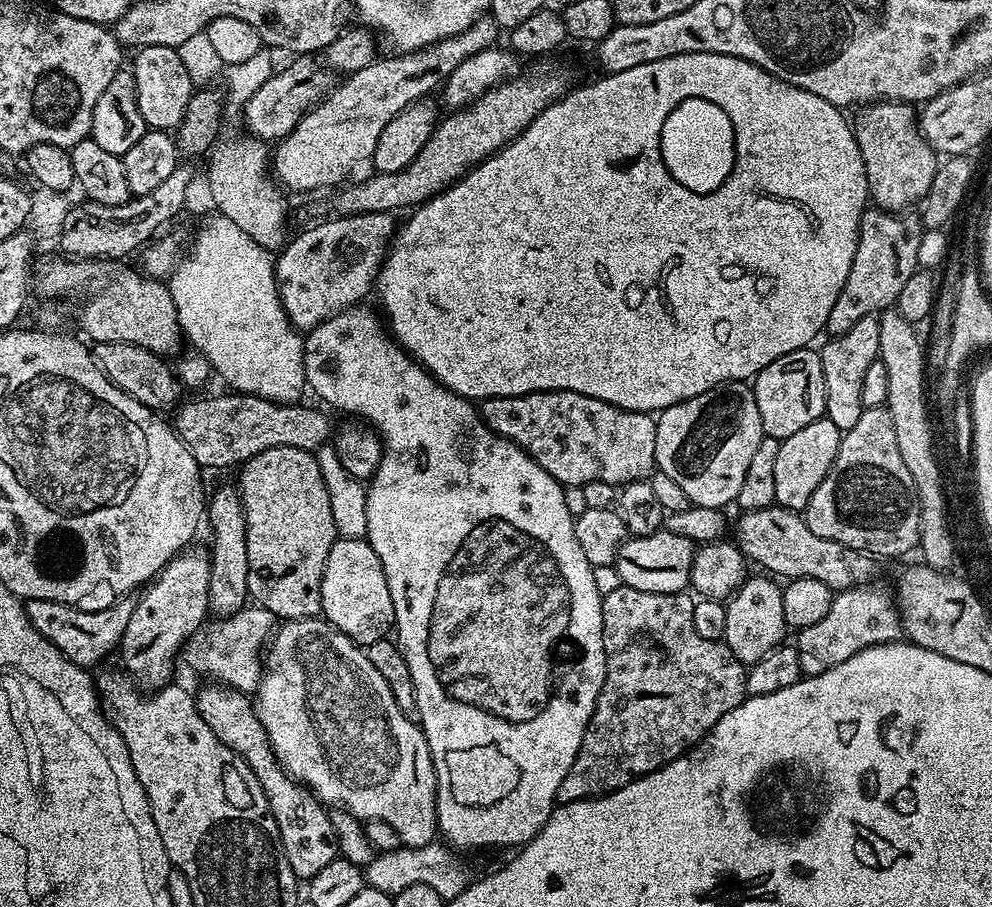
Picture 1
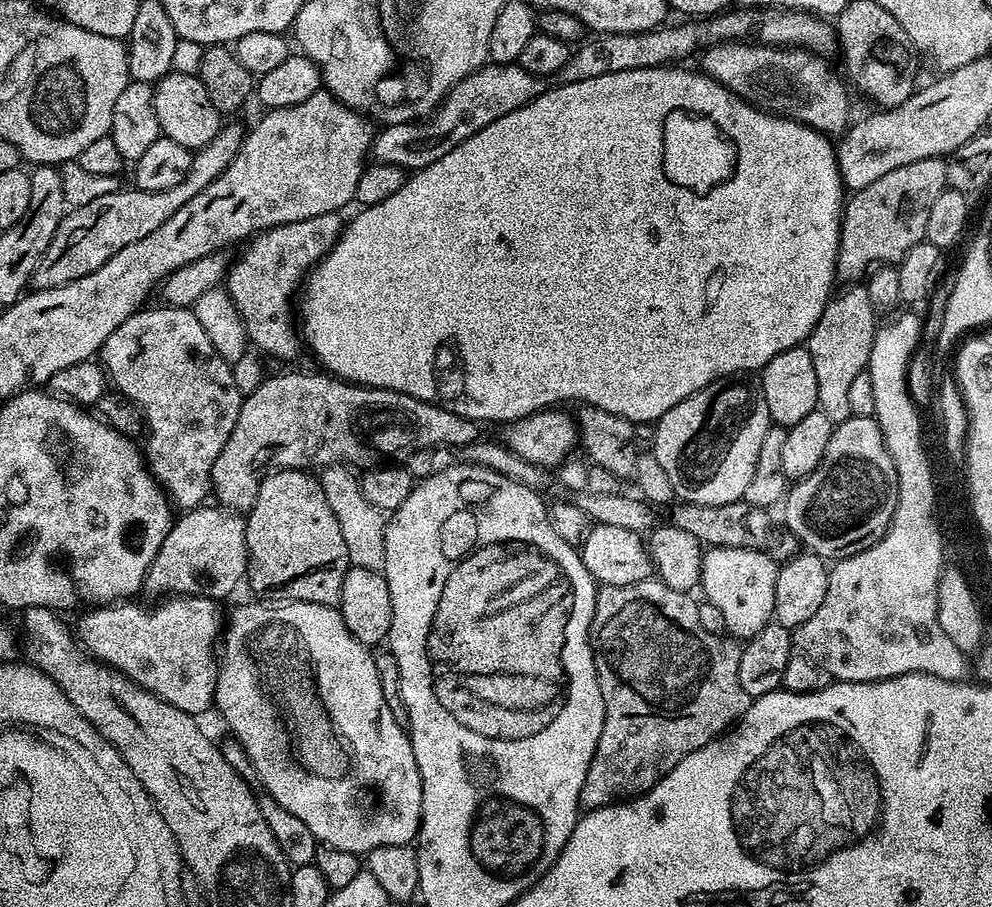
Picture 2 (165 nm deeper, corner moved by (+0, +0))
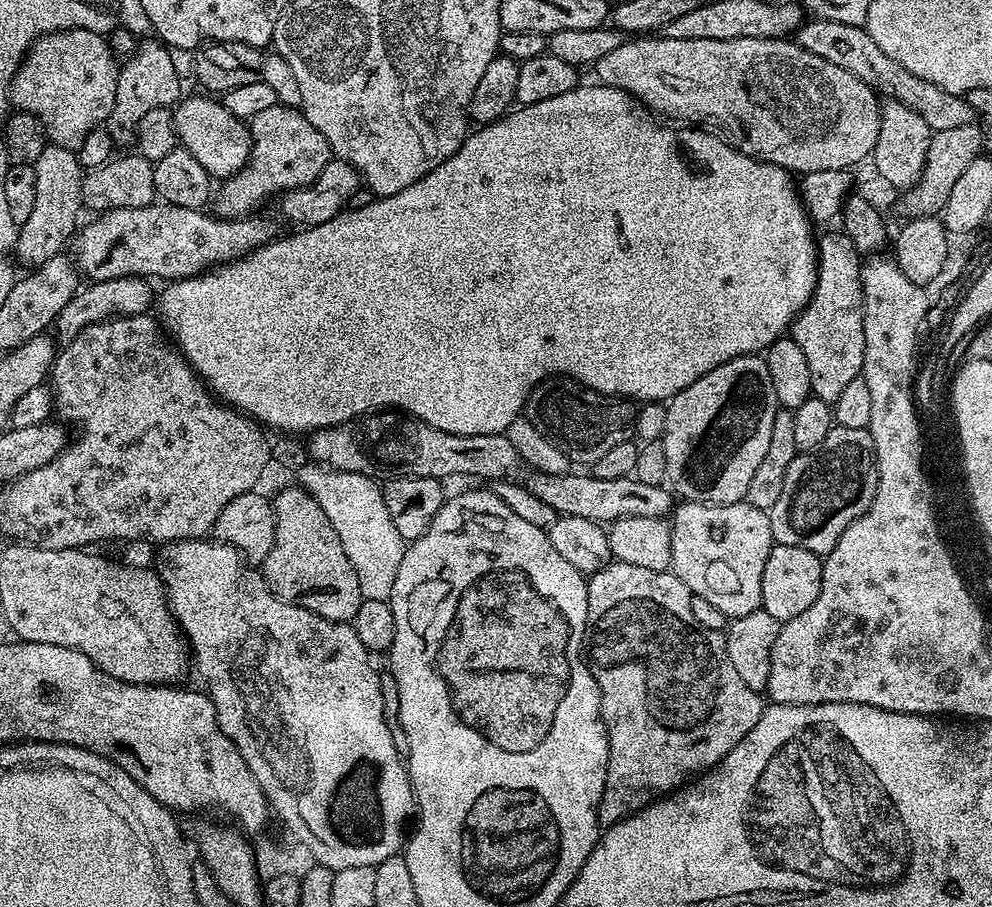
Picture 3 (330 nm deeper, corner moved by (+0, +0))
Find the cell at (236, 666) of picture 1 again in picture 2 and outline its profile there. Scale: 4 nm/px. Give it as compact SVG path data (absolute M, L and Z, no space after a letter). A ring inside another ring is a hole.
M176 594L171 598L164 598L161 604L156 604L153 608L143 608L140 604L132 604L136 602L117 602L115 604L105 604L103 606L93 607L88 613L81 618L77 624L74 624L74 631L81 644L92 653L96 659L103 664L109 664L110 667L118 669L123 676L133 680L138 686L142 686L150 694L154 694L158 698L162 698L166 702L170 702L172 706L178 706L183 712L189 712L191 716L199 717L200 712L204 712L207 708L213 707L216 699L216 674L218 671L218 641L222 636L222 623L220 624L220 612L216 609L217 601L206 596L197 596L195 594Z

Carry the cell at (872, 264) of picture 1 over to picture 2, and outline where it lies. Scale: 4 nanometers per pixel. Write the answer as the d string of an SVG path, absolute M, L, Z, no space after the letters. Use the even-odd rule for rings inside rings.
M941 157L922 158L918 162L910 162L910 166L898 166L898 170L890 170L878 178L878 182L870 182L862 190L852 192L847 197L842 219L840 221L840 253L836 259L836 279L843 282L856 282L873 266L882 264L899 265L900 259L915 244L925 239L926 218L930 218L930 206L934 206L934 198L942 194L947 185L946 163Z

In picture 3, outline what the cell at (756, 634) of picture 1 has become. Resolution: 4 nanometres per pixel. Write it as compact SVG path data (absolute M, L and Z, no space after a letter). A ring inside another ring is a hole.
M680 502L670 517L672 537L671 571L693 596L706 598L722 614L735 618L760 608L762 570L773 546L768 512L746 502L739 504L697 504Z

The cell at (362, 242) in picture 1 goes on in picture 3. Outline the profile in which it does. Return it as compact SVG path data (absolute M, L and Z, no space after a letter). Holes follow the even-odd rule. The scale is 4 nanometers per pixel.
M154 202L150 206L141 208L119 208L109 212L101 212L88 225L81 227L75 233L74 243L71 245L71 255L77 269L89 281L109 280L123 276L142 276L153 278L157 276L163 282L185 280L191 276L199 276L202 272L228 264L232 260L239 260L247 252L261 248L277 239L276 224L272 220L256 220L257 218L221 218L219 215L207 216L207 211L174 206L163 202Z

